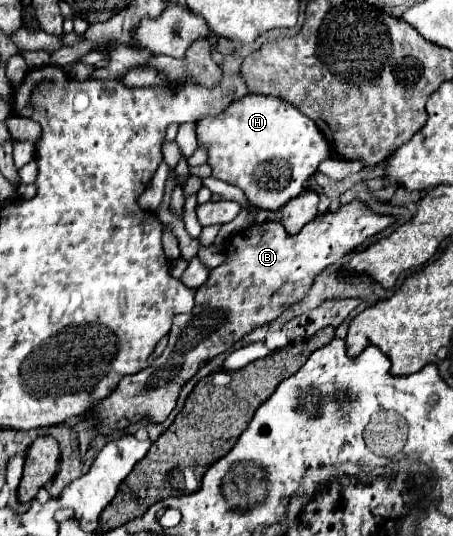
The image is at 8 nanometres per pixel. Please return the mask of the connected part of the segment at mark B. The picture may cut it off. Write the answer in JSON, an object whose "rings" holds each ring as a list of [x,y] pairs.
{"rings":[[[362,200],[348,202],[336,212],[318,214],[298,234],[288,234],[280,222],[252,224],[228,238],[224,244],[226,260],[210,270],[210,278],[196,290],[196,306],[188,314],[174,318],[168,334],[170,342],[162,356],[140,374],[120,380],[120,386],[100,406],[94,416],[102,432],[126,428],[130,422],[150,418],[162,422],[176,406],[176,398],[186,380],[214,356],[226,352],[254,328],[280,318],[288,308],[300,302],[312,288],[316,276],[332,264],[342,262],[366,238],[394,224],[388,214],[376,214]]]}

